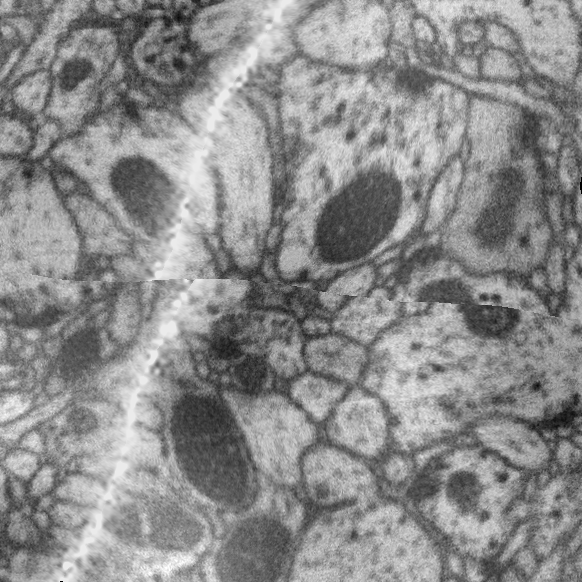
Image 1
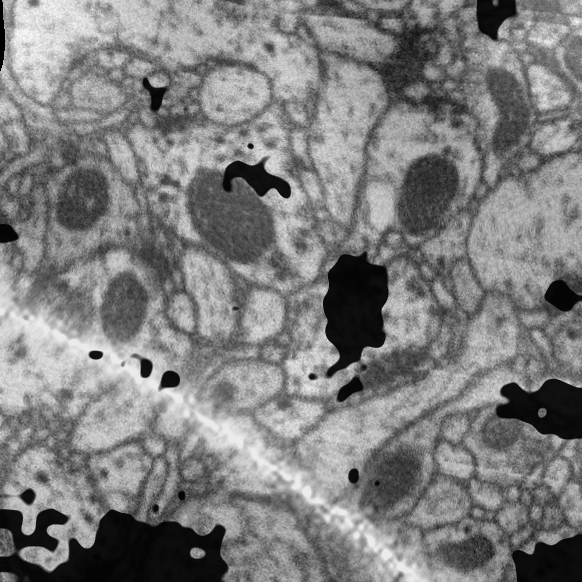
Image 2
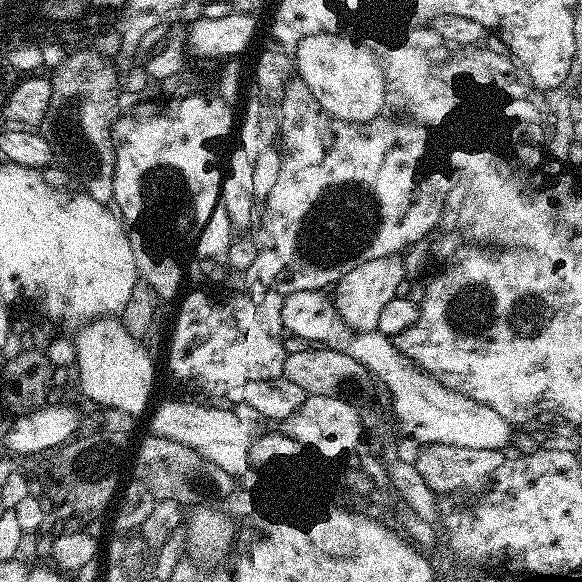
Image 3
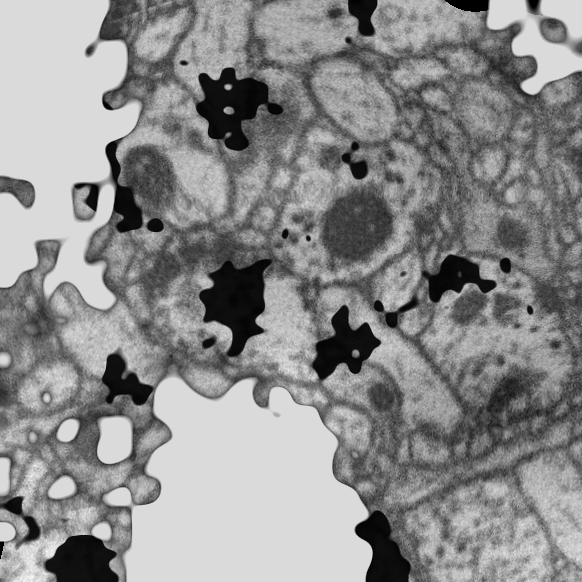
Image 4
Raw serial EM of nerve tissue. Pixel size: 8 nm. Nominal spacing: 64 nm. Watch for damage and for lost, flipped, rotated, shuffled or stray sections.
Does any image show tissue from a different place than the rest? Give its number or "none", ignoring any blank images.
none

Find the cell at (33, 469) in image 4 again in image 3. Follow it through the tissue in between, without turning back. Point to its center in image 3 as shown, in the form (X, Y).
(2, 542)

